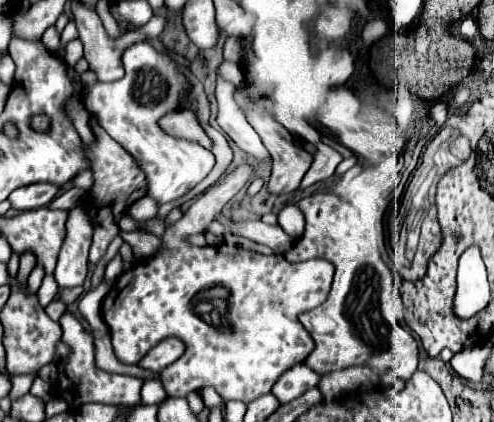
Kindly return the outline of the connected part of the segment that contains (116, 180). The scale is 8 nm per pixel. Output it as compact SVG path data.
M89 122L89 128L95 136L95 142L93 146L83 144L83 154L89 162L89 170L93 172L93 186L87 192L83 206L91 220L91 226L95 226L95 236L89 250L89 262L97 264L103 258L109 242L117 234L117 224L121 216L127 212L127 208L133 202L137 202L147 194L147 180L137 160L121 144L117 144L97 122Z

